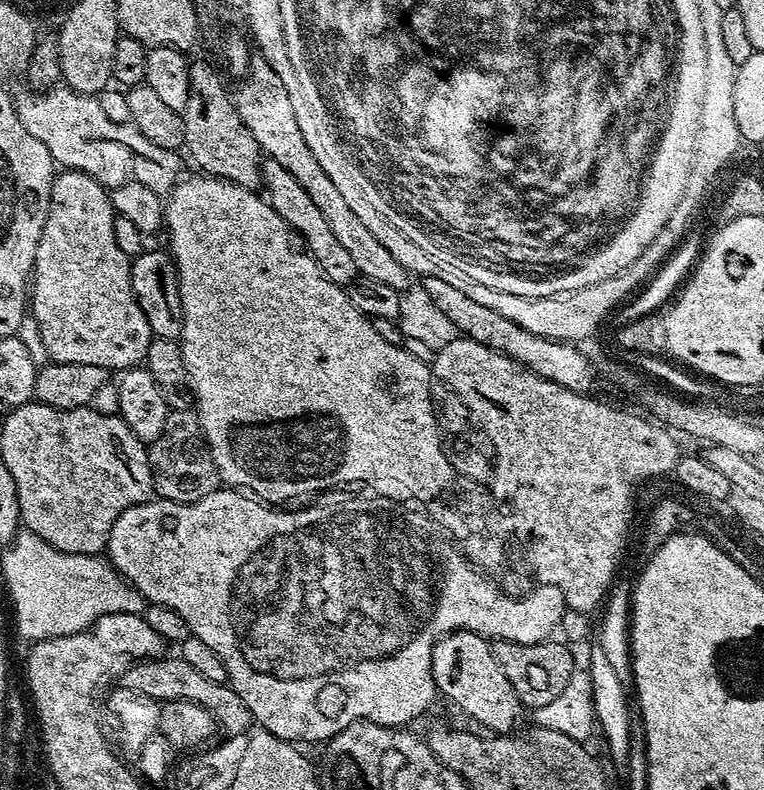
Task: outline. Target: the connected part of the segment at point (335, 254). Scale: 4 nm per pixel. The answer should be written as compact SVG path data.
M265 159L262 184L264 188L268 187L268 192L266 191L268 203L288 223L288 227L292 229L293 233L301 241L305 240L303 243L316 265L322 270L322 274L326 274L326 278L330 278L330 282L335 284L351 285L358 276L354 258L338 243L338 237L334 235L334 230L330 230L322 210L318 210L318 206L314 206L314 201L310 199L310 194L306 194L306 190L302 190L298 178L294 178L294 174L290 174L290 170L286 170L286 166L278 166L278 162Z

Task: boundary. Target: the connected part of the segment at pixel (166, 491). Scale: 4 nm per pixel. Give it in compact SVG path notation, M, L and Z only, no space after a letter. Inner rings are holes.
M169 411L163 434L150 445L148 461L152 467L152 487L155 495L161 500L169 500L175 504L193 504L210 494L221 491L222 481L218 474L218 466L214 466L214 458L210 454L200 418L195 411Z

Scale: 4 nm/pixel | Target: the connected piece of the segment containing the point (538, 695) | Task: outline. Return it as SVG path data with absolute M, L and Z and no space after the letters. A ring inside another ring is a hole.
M549 638L537 644L498 640L492 644L492 653L498 666L502 666L502 674L506 674L510 686L514 686L514 694L518 694L525 709L535 710L549 706L550 702L569 685L570 674L573 674L578 666L578 660L572 657L573 649L567 643L557 640Z

